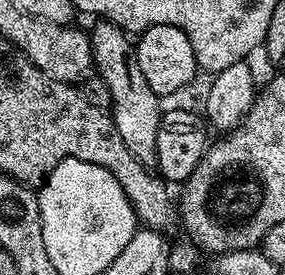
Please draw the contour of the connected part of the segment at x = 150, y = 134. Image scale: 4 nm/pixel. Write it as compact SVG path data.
M106 19L93 24L96 25L90 28L90 35L94 72L110 88L110 115L114 126L118 134L122 134L122 142L126 142L130 154L134 154L138 162L155 169L158 158L158 126L162 115L161 97L150 90L150 82L146 82L142 74L142 66L138 66L133 37Z

